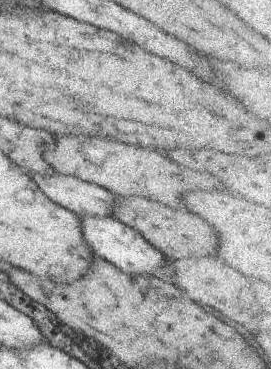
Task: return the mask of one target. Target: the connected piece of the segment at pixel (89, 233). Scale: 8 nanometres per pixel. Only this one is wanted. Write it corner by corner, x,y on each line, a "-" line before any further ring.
85,218
82,219
82,230
84,230
84,239
92,252
98,258
113,264
118,270
128,274
128,276
154,276
163,281
172,282
173,275
170,270
166,270
164,264
165,258
162,258
162,252
154,245
150,244
138,231
126,226
118,219
110,218

